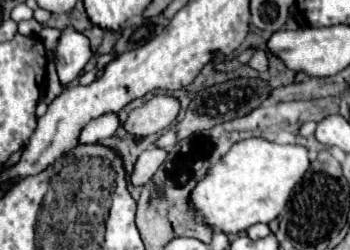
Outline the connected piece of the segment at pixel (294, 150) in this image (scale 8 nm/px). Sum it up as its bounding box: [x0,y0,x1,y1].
[192,137,310,233]

